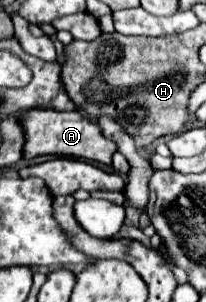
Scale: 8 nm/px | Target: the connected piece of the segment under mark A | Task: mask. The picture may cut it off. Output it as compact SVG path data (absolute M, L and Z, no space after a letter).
M29 109L27 113L19 115L19 123L25 133L23 157L33 159L37 155L59 155L59 157L75 157L87 161L99 161L111 165L111 157L117 151L111 139L105 139L101 127L83 111L55 111L55 109Z

